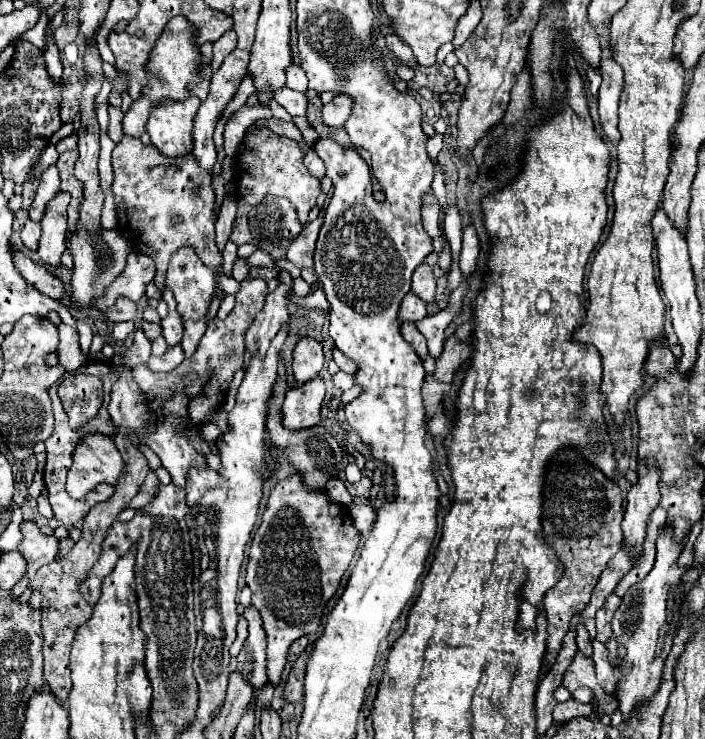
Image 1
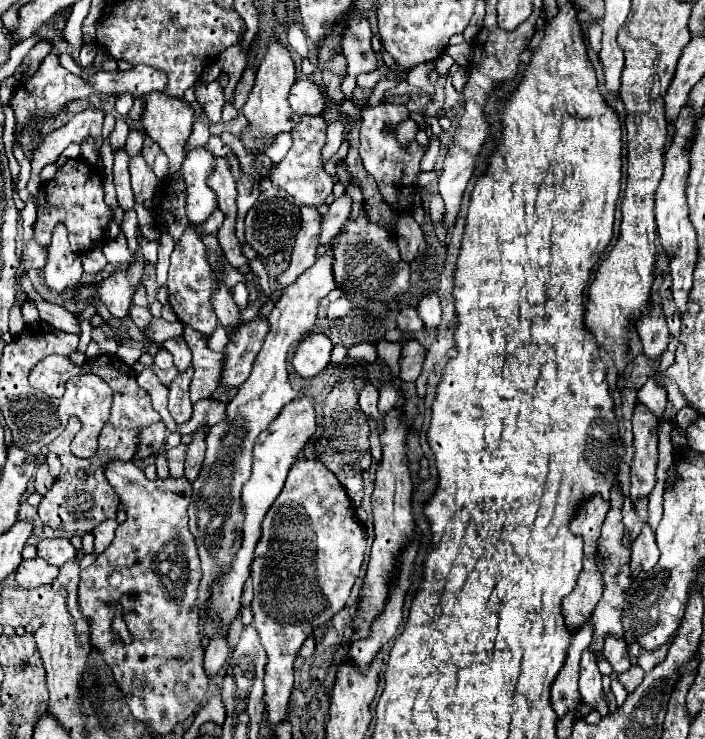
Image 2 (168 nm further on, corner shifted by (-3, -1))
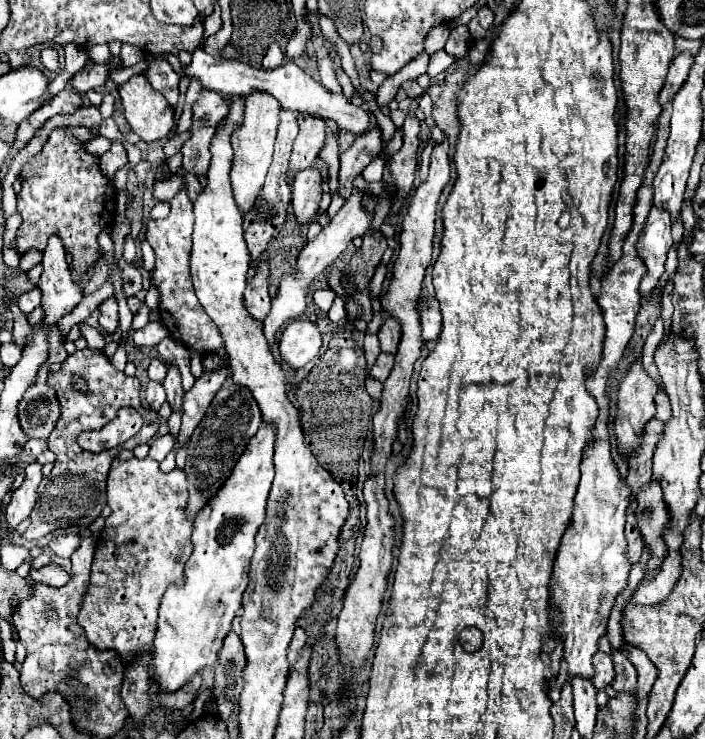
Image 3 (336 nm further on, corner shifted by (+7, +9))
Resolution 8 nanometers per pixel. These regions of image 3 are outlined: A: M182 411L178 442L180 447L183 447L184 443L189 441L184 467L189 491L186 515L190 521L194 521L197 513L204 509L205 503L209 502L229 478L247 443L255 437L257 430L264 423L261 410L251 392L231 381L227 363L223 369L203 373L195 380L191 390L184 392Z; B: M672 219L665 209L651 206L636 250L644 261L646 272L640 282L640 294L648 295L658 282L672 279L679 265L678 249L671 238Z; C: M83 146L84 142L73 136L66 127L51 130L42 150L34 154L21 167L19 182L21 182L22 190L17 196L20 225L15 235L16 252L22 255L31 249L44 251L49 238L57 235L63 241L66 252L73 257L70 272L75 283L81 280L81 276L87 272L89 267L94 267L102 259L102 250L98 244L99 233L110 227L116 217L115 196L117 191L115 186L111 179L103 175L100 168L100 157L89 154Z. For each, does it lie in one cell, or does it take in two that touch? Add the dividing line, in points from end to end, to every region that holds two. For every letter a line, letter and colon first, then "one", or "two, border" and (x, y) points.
A: two, border (230, 380), (214, 394), (188, 439)
B: two, border (673, 245), (666, 254), (664, 270), (659, 281)
C: one

